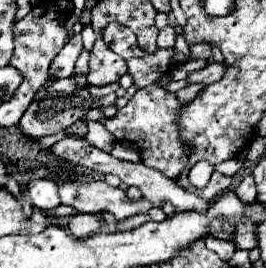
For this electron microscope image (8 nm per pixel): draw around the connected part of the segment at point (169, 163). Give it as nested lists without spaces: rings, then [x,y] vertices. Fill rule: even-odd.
[[[152,85],[138,89],[130,97],[130,101],[122,109],[118,109],[114,117],[106,119],[102,125],[114,139],[138,143],[140,151],[144,153],[146,165],[174,179],[184,169],[184,155],[188,155],[180,139],[176,139],[176,111],[180,111],[180,107],[182,103],[176,99],[174,93],[164,91],[160,85]]]

